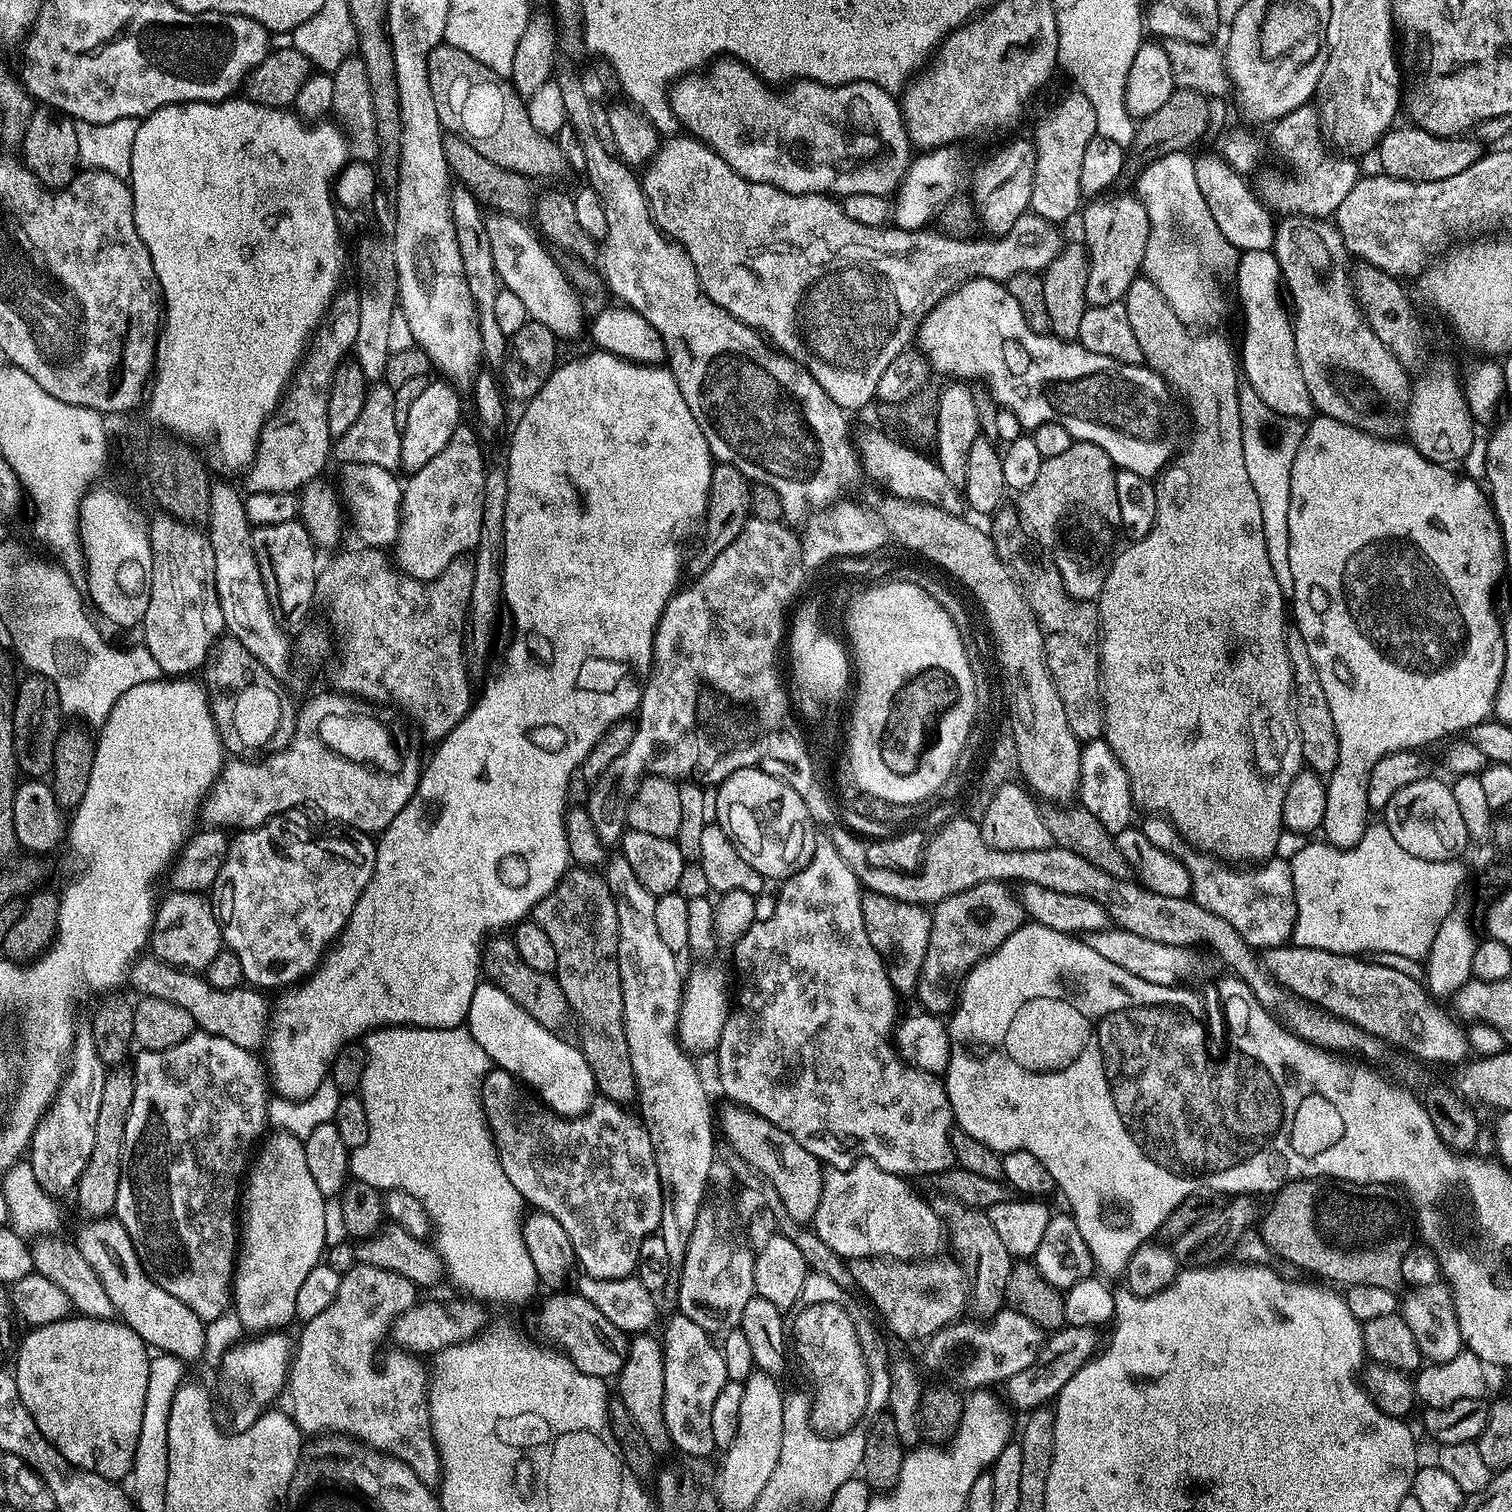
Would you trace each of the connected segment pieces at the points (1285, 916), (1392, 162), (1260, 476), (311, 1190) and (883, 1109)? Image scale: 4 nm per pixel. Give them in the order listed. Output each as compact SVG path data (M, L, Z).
M1152 814L1145 824L1139 825L1142 834L1150 838L1158 850L1166 850L1170 858L1178 858L1182 866L1186 866L1186 874L1190 876L1192 895L1190 899L1198 902L1210 914L1218 914L1218 918L1226 918L1238 934L1254 950L1278 948L1292 939L1292 931L1296 925L1296 894L1292 866L1287 859L1273 858L1249 870L1237 870L1225 866L1221 861L1211 857L1207 852L1198 852L1191 844L1186 843L1182 834L1167 820Z
M1407 126L1408 128L1393 127L1380 139L1379 171L1394 178L1418 182L1433 182L1442 178L1453 177L1462 170L1469 169L1478 162L1482 155L1480 144L1468 138L1441 138L1428 132L1425 128Z
M1252 422L1245 423L1242 434L1242 458L1246 458L1246 474L1250 474L1250 482L1258 493L1258 506L1262 506L1262 526L1266 534L1266 554L1270 554L1270 566L1274 569L1274 578L1278 578L1278 586L1286 594L1294 590L1294 573L1290 570L1290 466L1294 466L1294 454L1300 445L1302 428L1299 423L1285 423L1281 432L1271 436L1263 432L1258 425Z
M269 1131L263 1137L247 1169L242 1199L238 1204L242 1223L238 1228L239 1248L232 1277L231 1303L245 1333L267 1334L284 1330L288 1323L293 1323L298 1290L302 1287L302 1281L306 1279L306 1274L310 1274L310 1270L314 1270L316 1264L321 1263L326 1252L324 1239L326 1218L330 1214L330 1208L324 1204L327 1204L326 1197L322 1194L322 1190L318 1190L318 1182L314 1182L310 1166L306 1166L303 1139L289 1132Z
M820 842L816 845L816 853L812 855L810 863L800 872L787 877L779 888L780 897L777 898L768 920L763 920L763 918L753 920L752 925L734 944L736 972L744 976L744 981L740 984L741 1012L733 1011L729 1015L726 1026L722 1030L720 1044L714 1053L721 1090L728 1095L729 1101L749 1108L754 1114L786 1130L791 1138L804 1146L810 1154L816 1156L827 1167L846 1169L863 1158L882 1166L882 1170L905 1178L911 1178L916 1168L951 1169L954 1164L952 1158L954 1121L952 1107L948 1101L948 1091L944 1089L944 1081L939 1075L932 1075L922 1069L912 1067L897 1052L894 1029L898 1024L898 1017L896 1018L898 993L890 982L884 960L878 954L878 950L870 946L870 938L866 938L866 926L862 922L862 902L860 901L862 885L856 879L854 870L842 860L832 844Z

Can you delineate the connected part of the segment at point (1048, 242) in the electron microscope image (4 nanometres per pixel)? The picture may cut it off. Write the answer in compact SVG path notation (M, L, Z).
M679 134L672 136L668 141L661 143L652 157L648 160L646 167L642 172L642 183L645 198L651 208L653 221L658 225L660 231L668 237L669 240L680 244L686 250L690 262L694 262L694 270L700 279L702 290L722 310L726 310L734 318L738 318L743 324L749 324L751 328L764 333L781 352L796 360L802 367L806 368L812 377L834 398L834 402L842 409L851 410L851 408L864 408L868 403L876 400L876 391L878 390L878 378L882 378L882 370L890 366L898 354L902 354L905 348L909 347L917 339L920 331L920 323L938 306L942 297L948 296L955 288L965 284L968 280L977 276L990 278L1006 282L1014 278L1014 274L1023 272L1043 273L1051 260L1055 260L1060 253L1062 241L1060 241L1060 232L1055 223L1050 220L1043 220L1035 212L1029 210L1024 213L1005 236L999 238L983 238L984 240L966 239L956 240L953 236L946 236L939 230L921 230L918 232L907 232L895 226L885 226L875 228L874 226L862 226L862 222L854 222L846 218L843 207L833 197L819 192L810 194L790 194L786 190L778 190L769 184L754 182L753 184L742 174L735 172L714 150L707 148L702 141L693 138L688 134Z

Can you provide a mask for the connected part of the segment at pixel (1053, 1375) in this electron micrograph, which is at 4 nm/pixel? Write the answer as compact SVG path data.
M1065 1326L1053 1331L1047 1337L1038 1358L1034 1358L1034 1362L1026 1366L1026 1370L1014 1374L1014 1378L1007 1380L1007 1399L1013 1405L1016 1403L1018 1407L1024 1408L1023 1410L1039 1408L1055 1401L1062 1386L1066 1386L1066 1382L1070 1382L1070 1378L1074 1378L1074 1374L1078 1374L1078 1370L1082 1370L1082 1366L1086 1366L1086 1362L1096 1355L1102 1344L1102 1336L1100 1340L1098 1333L1096 1328L1086 1326Z

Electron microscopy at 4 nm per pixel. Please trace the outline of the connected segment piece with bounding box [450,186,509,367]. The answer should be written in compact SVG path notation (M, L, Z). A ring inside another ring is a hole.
M456 186L451 189L450 210L454 214L454 228L458 237L458 246L462 255L463 273L466 274L467 286L470 287L471 297L474 298L476 313L479 314L479 333L482 336L483 359L499 367L503 365L505 354L508 351L508 336L495 321L495 299L501 290L501 281L495 270L492 247L488 238L486 216L482 205L469 188Z

